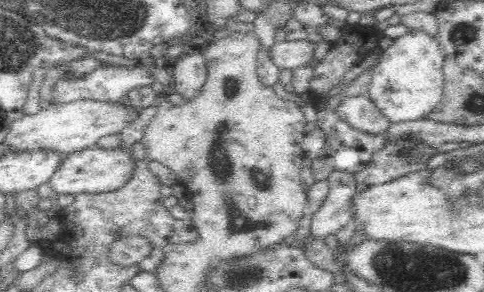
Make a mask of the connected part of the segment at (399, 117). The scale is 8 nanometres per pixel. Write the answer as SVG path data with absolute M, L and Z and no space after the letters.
M407 27L403 35L391 38L391 45L382 50L372 67L367 95L392 123L421 120L443 97L445 57L438 36L431 35L425 29Z

